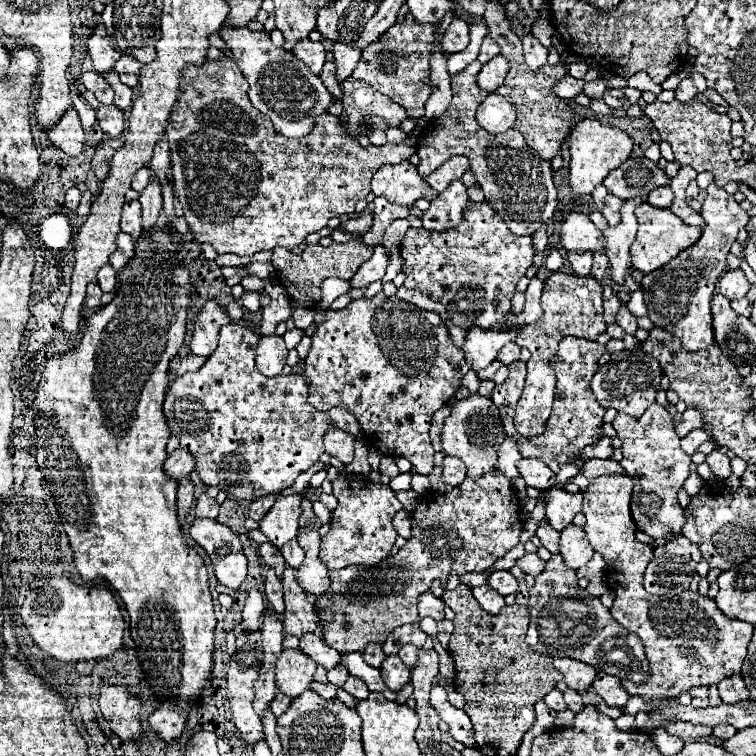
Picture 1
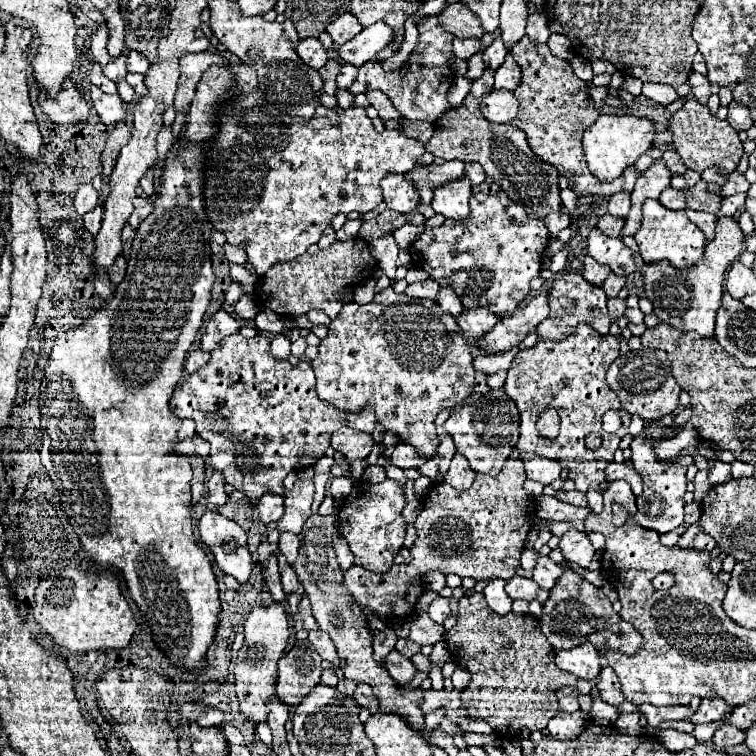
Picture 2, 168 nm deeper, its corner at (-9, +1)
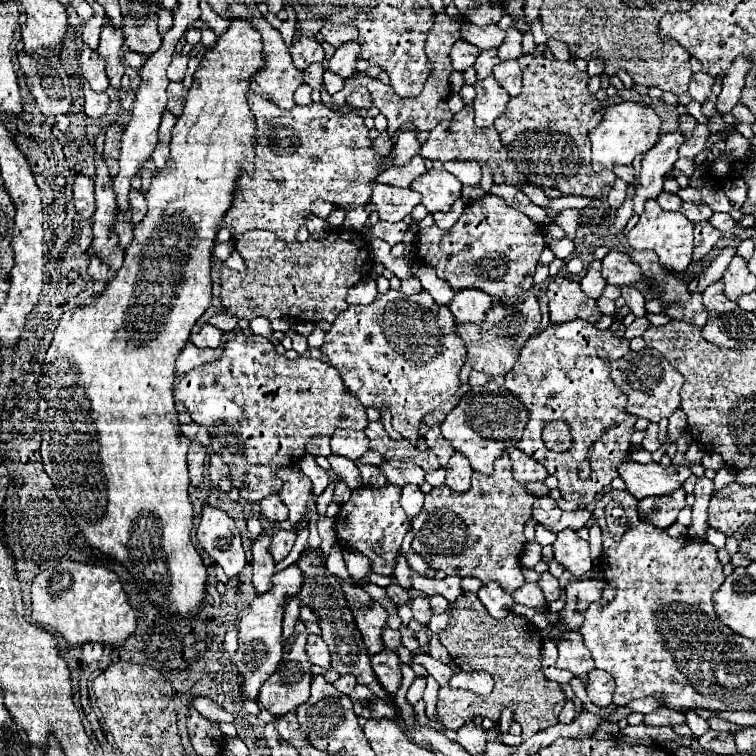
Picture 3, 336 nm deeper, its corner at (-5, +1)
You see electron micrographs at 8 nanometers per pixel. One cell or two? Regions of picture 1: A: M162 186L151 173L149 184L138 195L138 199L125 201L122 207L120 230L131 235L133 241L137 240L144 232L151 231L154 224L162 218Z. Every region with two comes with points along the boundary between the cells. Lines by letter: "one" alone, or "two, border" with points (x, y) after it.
A: two, border (138, 199), (137, 201), (141, 208), (141, 228), (143, 232)

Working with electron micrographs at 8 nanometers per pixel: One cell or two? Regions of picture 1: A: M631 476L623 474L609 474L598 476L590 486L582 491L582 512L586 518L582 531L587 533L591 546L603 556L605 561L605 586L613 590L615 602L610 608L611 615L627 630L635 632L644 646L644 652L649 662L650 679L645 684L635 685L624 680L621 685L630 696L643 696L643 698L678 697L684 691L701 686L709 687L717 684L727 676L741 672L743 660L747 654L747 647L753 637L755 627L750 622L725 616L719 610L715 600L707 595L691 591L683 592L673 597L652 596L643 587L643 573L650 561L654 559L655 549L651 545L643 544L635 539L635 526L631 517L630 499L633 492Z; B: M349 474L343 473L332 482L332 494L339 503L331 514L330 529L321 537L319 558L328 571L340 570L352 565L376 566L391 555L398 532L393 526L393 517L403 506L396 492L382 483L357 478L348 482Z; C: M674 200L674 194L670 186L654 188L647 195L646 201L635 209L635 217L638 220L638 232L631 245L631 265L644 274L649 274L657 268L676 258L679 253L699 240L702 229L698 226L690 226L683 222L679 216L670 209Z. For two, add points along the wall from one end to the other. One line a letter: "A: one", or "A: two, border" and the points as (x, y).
A: one
B: one
C: two, border (646, 201), (657, 207), (669, 208)

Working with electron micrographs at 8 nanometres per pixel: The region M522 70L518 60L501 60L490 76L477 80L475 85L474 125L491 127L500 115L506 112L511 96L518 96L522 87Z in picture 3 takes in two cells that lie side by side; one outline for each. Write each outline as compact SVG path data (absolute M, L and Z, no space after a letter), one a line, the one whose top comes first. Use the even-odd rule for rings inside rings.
M501 60L501 63L495 65L491 75L508 95L518 96L521 93L523 75L518 60Z
M491 74L484 80L477 80L473 87L475 88L474 125L481 128L491 127L498 117L506 112L511 96L500 87Z

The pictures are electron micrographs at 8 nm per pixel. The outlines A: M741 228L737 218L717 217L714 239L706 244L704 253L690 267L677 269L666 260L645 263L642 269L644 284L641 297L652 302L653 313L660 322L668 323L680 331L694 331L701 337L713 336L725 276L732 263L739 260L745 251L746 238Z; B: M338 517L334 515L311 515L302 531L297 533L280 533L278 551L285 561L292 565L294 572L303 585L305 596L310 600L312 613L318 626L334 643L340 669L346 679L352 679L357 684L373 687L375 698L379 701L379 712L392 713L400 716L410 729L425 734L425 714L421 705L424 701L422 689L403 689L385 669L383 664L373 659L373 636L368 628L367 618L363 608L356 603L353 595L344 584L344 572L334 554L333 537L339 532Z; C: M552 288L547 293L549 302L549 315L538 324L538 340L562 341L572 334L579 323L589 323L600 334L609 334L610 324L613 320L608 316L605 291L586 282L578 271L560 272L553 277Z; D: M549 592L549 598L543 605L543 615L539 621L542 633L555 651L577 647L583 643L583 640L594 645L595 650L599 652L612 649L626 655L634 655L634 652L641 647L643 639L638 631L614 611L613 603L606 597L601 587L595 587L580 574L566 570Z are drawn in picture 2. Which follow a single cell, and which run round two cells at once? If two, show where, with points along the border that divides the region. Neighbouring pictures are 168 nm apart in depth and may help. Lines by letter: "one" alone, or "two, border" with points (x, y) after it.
A: one
B: two, border (299, 534), (298, 554), (293, 564)
C: one
D: one

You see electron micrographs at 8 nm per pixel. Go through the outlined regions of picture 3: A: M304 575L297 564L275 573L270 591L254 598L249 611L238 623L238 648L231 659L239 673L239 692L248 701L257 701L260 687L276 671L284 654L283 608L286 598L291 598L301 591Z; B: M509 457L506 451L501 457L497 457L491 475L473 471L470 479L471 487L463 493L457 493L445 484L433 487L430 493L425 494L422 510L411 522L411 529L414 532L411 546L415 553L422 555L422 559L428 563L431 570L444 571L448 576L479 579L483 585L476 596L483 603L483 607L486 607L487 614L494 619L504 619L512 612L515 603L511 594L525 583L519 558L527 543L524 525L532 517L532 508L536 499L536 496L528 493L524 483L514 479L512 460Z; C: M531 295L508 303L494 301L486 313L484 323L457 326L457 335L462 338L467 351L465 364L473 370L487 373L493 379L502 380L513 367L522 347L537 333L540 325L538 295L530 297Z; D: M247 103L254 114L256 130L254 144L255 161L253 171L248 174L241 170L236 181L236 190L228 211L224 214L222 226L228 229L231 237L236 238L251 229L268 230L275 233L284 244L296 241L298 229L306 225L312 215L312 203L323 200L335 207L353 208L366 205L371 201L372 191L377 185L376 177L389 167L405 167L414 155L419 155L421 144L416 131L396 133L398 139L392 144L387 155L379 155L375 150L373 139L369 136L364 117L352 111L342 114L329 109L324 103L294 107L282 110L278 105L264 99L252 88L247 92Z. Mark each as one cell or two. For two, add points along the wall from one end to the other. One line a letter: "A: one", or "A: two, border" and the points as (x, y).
A: one
B: two, border (483, 584), (488, 581), (496, 581), (503, 589), (511, 593)
C: one
D: one

